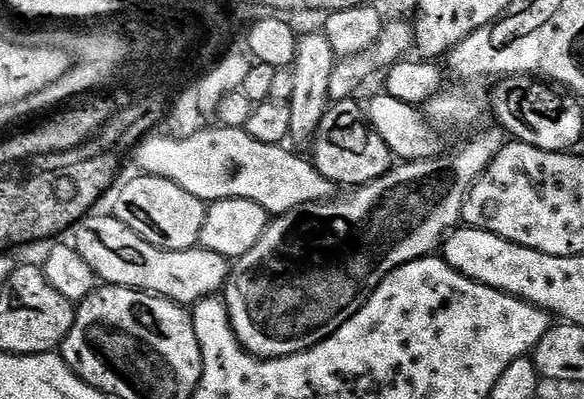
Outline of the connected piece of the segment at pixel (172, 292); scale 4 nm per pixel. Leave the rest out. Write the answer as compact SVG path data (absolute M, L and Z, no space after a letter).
M89 214L74 225L74 233L76 232L74 246L78 250L78 254L82 254L86 266L90 266L90 270L94 270L97 281L108 286L136 288L139 292L152 292L156 296L185 306L194 305L199 300L215 297L228 283L230 262L222 254L214 254L210 250L199 246L184 250L162 249L152 245L146 238L140 237L113 214L107 214L107 216L96 215Z

